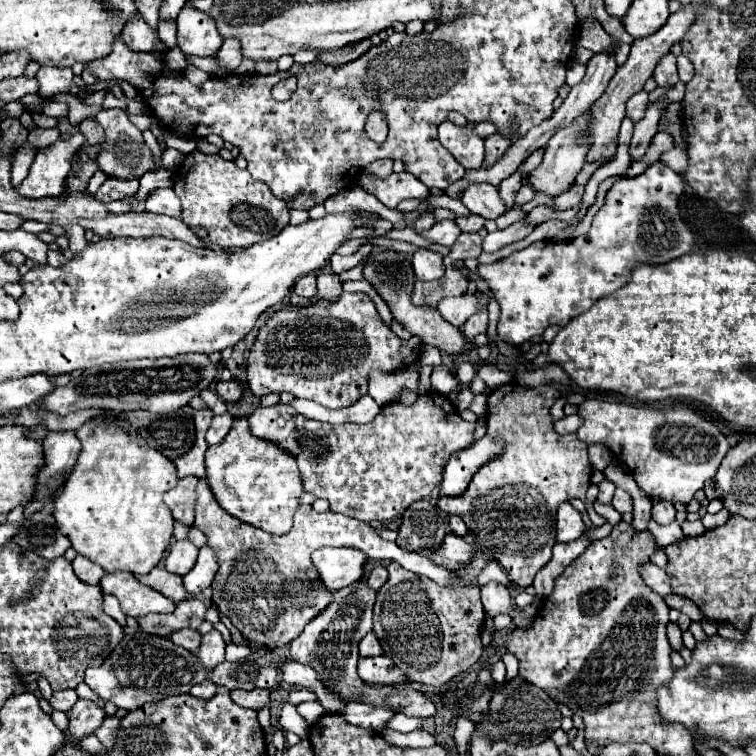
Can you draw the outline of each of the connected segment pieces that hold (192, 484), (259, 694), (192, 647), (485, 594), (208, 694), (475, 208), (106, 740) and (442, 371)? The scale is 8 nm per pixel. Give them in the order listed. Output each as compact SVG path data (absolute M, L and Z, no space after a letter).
M185 477L179 479L177 487L167 491L163 501L165 505L171 509L173 519L191 527L193 519L195 519L195 489L197 489L199 479L195 477Z
M235 689L231 691L231 699L239 705L239 707L251 707L255 711L267 707L271 701L269 701L269 691L261 691L261 689L253 689L253 691L241 691L241 689Z
M181 629L181 631L173 633L173 635L169 635L169 639L175 645L181 645L181 647L185 647L191 653L197 653L199 651L199 641L201 641L201 633L191 631L191 629Z
M495 581L481 587L481 601L483 601L485 613L489 617L495 617L499 613L511 613L515 609L511 589L501 583L495 583Z
M205 681L205 683L195 685L195 687L191 689L191 695L193 695L193 697L199 697L199 699L211 699L211 697L215 695L215 691L217 691L217 687L215 687L213 683Z
M487 183L471 185L461 193L461 203L473 213L483 219L497 219L507 211L507 205L499 197L499 189Z
M107 715L105 717L105 721L103 721L103 725L97 729L97 737L99 737L99 741L107 747L107 749L113 749L113 745L115 745L115 739L117 739L117 731L119 731L119 721L121 721L121 717L119 715Z
M437 365L433 367L433 373L431 373L431 389L437 391L437 393L451 393L453 389L459 387L459 381L455 379L455 375L451 373L451 369L447 365Z

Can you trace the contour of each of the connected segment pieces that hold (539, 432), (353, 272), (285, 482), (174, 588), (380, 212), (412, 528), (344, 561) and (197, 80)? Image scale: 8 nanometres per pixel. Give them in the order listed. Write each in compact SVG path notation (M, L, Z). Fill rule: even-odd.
M507 383L495 389L487 397L487 433L491 437L505 439L505 455L483 465L475 477L471 479L465 493L457 497L437 497L437 507L447 515L459 515L467 531L477 547L477 551L487 553L489 559L501 563L501 567L509 573L511 581L519 587L533 585L535 573L545 567L551 559L551 549L557 543L555 539L555 513L557 505L569 499L585 501L585 493L591 485L591 463L587 459L587 445L579 441L575 435L557 435L553 429L553 419L549 415L549 403L559 399L559 391L555 385L541 385L541 387L521 387L517 383ZM521 483L535 489L521 489Z
M371 255L363 257L363 259L361 259L361 263L359 263L357 267L353 267L353 269L349 269L349 271L339 273L341 283L345 283L345 281L359 281L359 279L363 279L363 265L365 265L369 259L371 259Z
M237 417L225 441L207 449L205 465L213 495L227 513L271 535L283 535L291 529L303 493L303 481L299 479L295 457L283 453L279 445L271 445L271 441L251 437L247 417Z
M155 567L149 575L137 577L139 581L143 581L149 587L155 587L159 593L171 597L175 603L189 599L189 593L185 593L183 589L183 581L179 575L171 575L169 571L165 571L163 567Z
M345 189L343 193L337 193L337 197L331 197L325 203L325 211L327 213L345 213L345 211L365 211L365 213L373 213L377 217L383 217L391 223L399 223L405 219L405 213L401 211L393 211L389 207L385 207L375 195L367 193L365 189Z
M421 499L415 501L409 507L411 513L403 513L399 535L397 535L397 545L403 551L435 551L441 543L443 537L447 535L445 519L439 513L437 507L433 507L429 501Z
M323 547L313 553L313 563L327 589L339 591L363 579L367 555L351 547Z
M189 62L187 63L186 69L184 70L184 75L192 84L195 85L200 85L209 79L208 74Z

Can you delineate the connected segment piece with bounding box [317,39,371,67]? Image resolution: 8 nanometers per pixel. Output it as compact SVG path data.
M359 41L359 43L351 43L351 45L345 45L341 49L335 49L335 51L327 51L327 53L319 53L317 59L327 63L327 65L345 65L349 61L355 61L359 59L367 49L371 47L371 41Z

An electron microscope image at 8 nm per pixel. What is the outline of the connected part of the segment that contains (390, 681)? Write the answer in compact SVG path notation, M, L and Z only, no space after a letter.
M385 655L361 657L359 677L369 685L409 685L407 677L403 677L403 673Z

